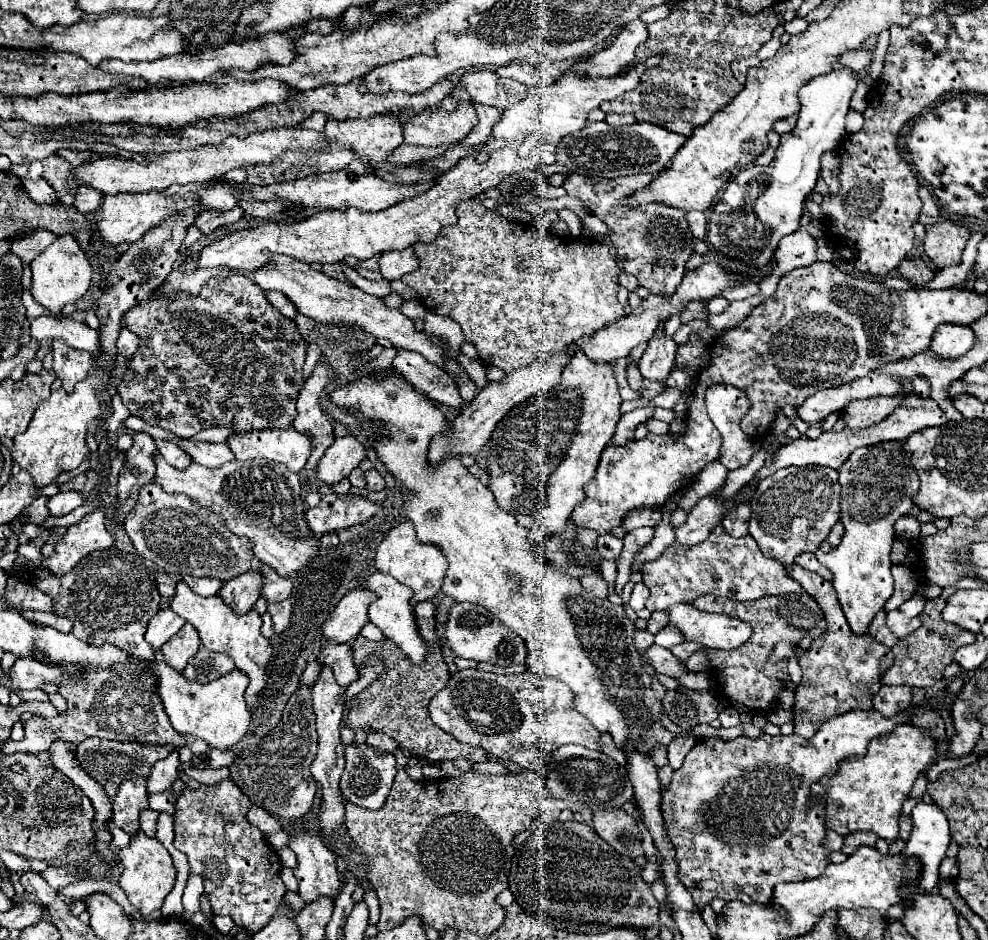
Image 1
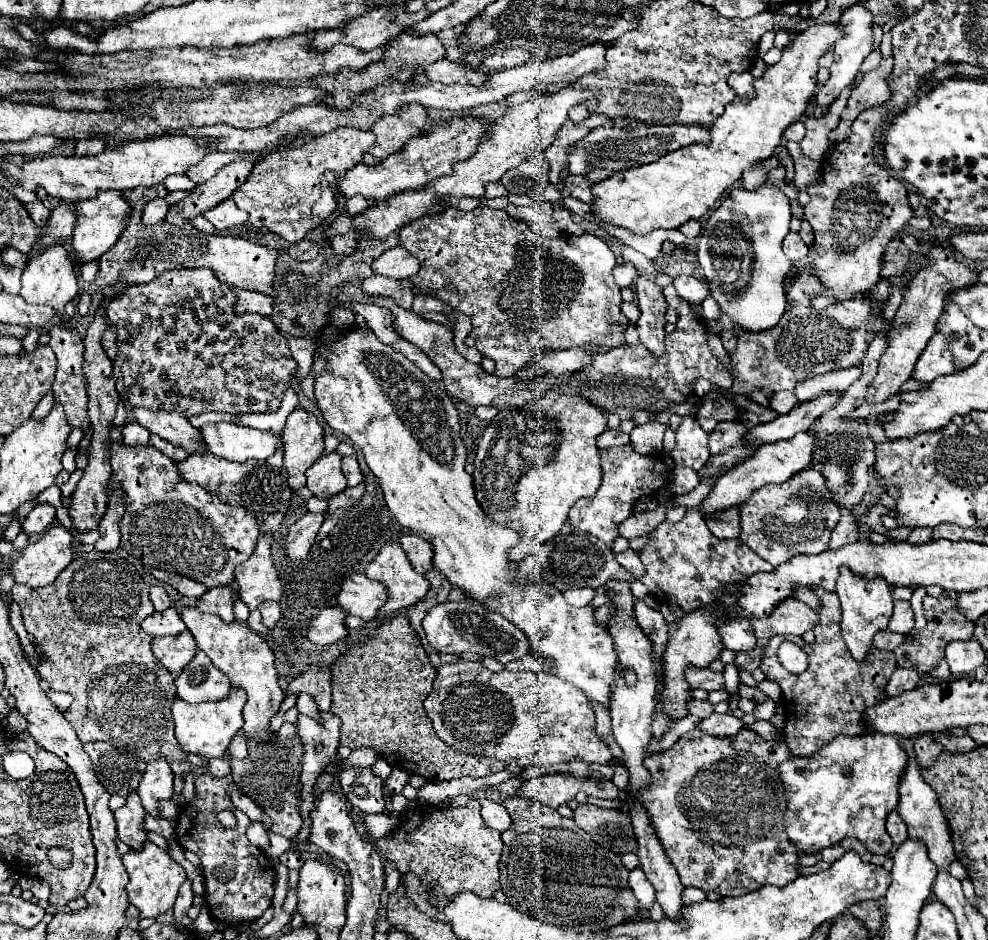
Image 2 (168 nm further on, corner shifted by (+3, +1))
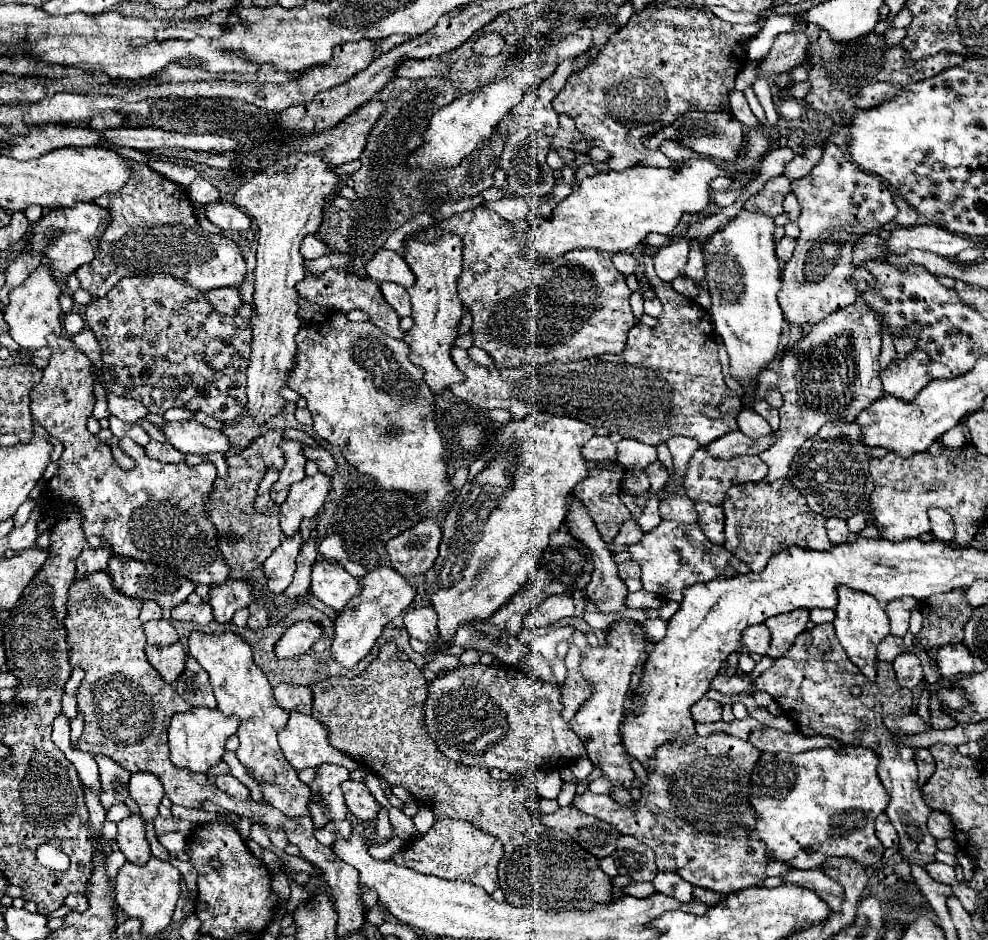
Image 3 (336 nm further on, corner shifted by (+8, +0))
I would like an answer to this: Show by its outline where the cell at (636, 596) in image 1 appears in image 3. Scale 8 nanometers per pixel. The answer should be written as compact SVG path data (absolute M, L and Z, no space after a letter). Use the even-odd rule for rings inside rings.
M639 590L639 592L631 592L627 596L627 606L631 606L631 608L659 608L661 600L657 598L657 594Z

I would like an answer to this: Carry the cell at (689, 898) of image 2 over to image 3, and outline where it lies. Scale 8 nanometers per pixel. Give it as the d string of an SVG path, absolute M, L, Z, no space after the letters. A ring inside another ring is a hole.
M659 872L653 880L653 886L657 892L673 896L679 902L691 902L691 898L693 898L693 886L675 872L667 872L667 874Z

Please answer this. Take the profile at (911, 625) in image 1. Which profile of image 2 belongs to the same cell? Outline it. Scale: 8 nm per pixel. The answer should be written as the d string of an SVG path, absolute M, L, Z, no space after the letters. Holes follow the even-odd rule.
M894 601L894 613L890 617L888 631L908 635L914 629L914 611L910 607L910 601Z

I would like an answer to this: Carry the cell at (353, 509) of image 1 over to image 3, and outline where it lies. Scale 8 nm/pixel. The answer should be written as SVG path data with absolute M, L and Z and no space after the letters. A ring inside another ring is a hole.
M297 532L293 538L285 538L273 550L273 554L263 562L267 586L271 592L275 592L275 594L285 592L285 588L291 584L293 572L295 572L295 560L299 556L301 546L303 546L301 532Z

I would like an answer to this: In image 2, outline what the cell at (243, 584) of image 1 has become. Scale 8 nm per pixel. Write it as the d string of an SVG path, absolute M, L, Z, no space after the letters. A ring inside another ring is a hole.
M212 587L198 599L198 609L210 615L218 615L224 623L230 623L234 619L232 613L232 597L236 591L232 587Z

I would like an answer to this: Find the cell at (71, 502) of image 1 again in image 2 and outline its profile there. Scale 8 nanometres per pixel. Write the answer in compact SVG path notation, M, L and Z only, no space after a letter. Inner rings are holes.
M48 503L36 505L28 513L28 517L22 521L22 533L26 533L26 535L44 533L54 519L56 519L56 509L52 505L48 505Z

